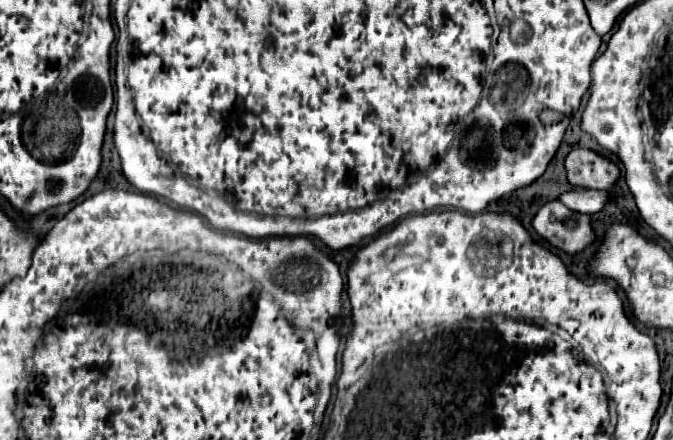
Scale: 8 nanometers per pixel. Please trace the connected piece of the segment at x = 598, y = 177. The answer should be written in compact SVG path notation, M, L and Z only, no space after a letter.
M590 149L570 151L566 157L566 171L572 185L586 189L610 189L620 177L620 169L614 161Z

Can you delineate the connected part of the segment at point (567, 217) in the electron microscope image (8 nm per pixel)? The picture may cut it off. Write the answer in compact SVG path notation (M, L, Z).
M550 201L542 205L532 219L532 225L540 237L566 253L580 253L596 241L592 217L570 211L560 201Z

